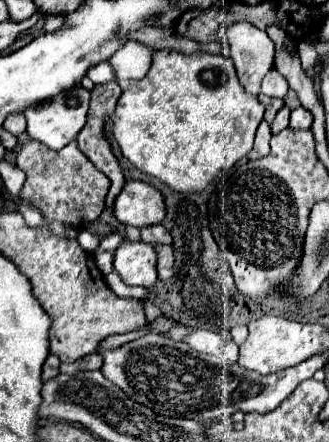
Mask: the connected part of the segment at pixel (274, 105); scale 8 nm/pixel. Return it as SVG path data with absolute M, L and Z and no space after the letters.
M259 95L259 101L265 105L265 121L271 123L275 113L285 105L283 99L273 99L273 97L265 97L265 95Z

